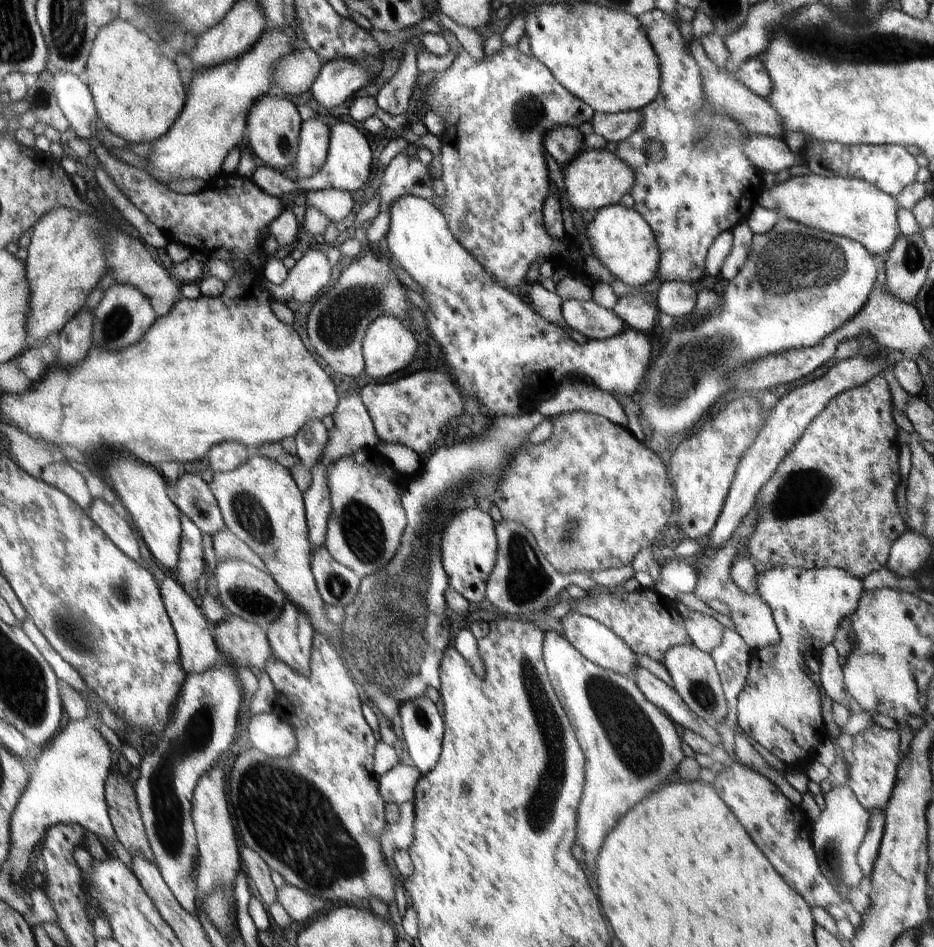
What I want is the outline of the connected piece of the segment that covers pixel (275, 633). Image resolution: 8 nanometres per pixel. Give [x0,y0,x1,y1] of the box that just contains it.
[264,600,315,676]

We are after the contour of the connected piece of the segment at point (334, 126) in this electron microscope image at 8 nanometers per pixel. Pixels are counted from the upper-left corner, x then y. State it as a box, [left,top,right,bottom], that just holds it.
[295,122,372,192]

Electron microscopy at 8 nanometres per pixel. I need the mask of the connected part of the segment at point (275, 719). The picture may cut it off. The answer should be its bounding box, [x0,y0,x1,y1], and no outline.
[242,713,297,758]

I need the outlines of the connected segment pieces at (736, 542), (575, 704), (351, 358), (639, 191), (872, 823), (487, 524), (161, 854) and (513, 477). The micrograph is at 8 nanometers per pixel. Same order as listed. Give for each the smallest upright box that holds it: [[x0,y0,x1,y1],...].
[[692,508,782,652],[543,630,685,872],[306,249,410,378],[614,8,766,284],[857,810,885,881],[440,507,498,604],[134,662,242,916],[490,411,676,574]]

